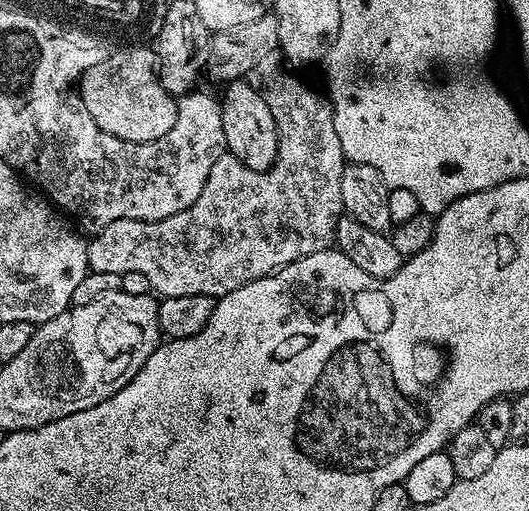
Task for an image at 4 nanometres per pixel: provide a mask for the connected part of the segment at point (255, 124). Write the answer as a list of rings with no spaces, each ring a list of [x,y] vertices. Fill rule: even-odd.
[[[231,79],[225,82],[223,89],[226,90],[220,93],[226,153],[244,163],[244,167],[262,173],[271,169],[278,157],[278,128],[268,103],[264,103],[261,88],[254,86],[253,89],[248,82],[246,79]]]

